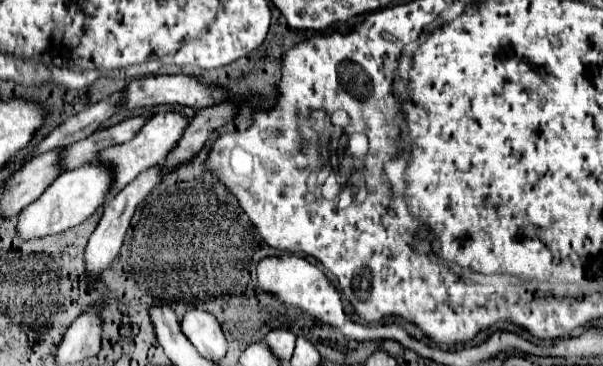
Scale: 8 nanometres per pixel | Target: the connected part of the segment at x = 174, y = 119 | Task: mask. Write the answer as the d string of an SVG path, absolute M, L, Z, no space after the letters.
M161 111L157 115L153 115L145 127L141 129L141 133L127 141L127 143L121 143L121 145L113 145L113 147L107 147L105 151L99 153L97 159L101 159L103 163L109 163L115 171L115 187L111 189L109 197L113 197L115 193L119 193L125 185L129 185L143 169L149 169L151 165L157 165L157 163L163 163L165 157L169 155L169 151L179 143L179 139L183 137L183 131L187 129L189 121L185 119L185 115L181 113L175 113L175 111Z

